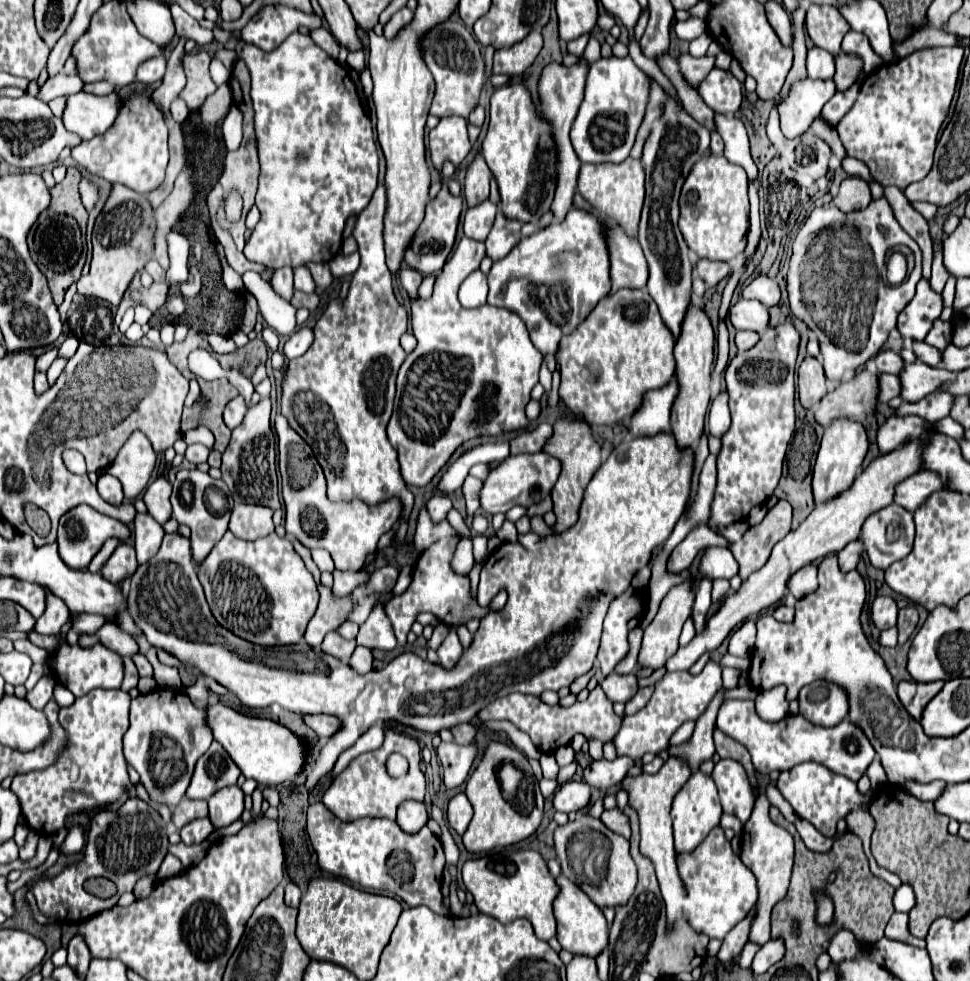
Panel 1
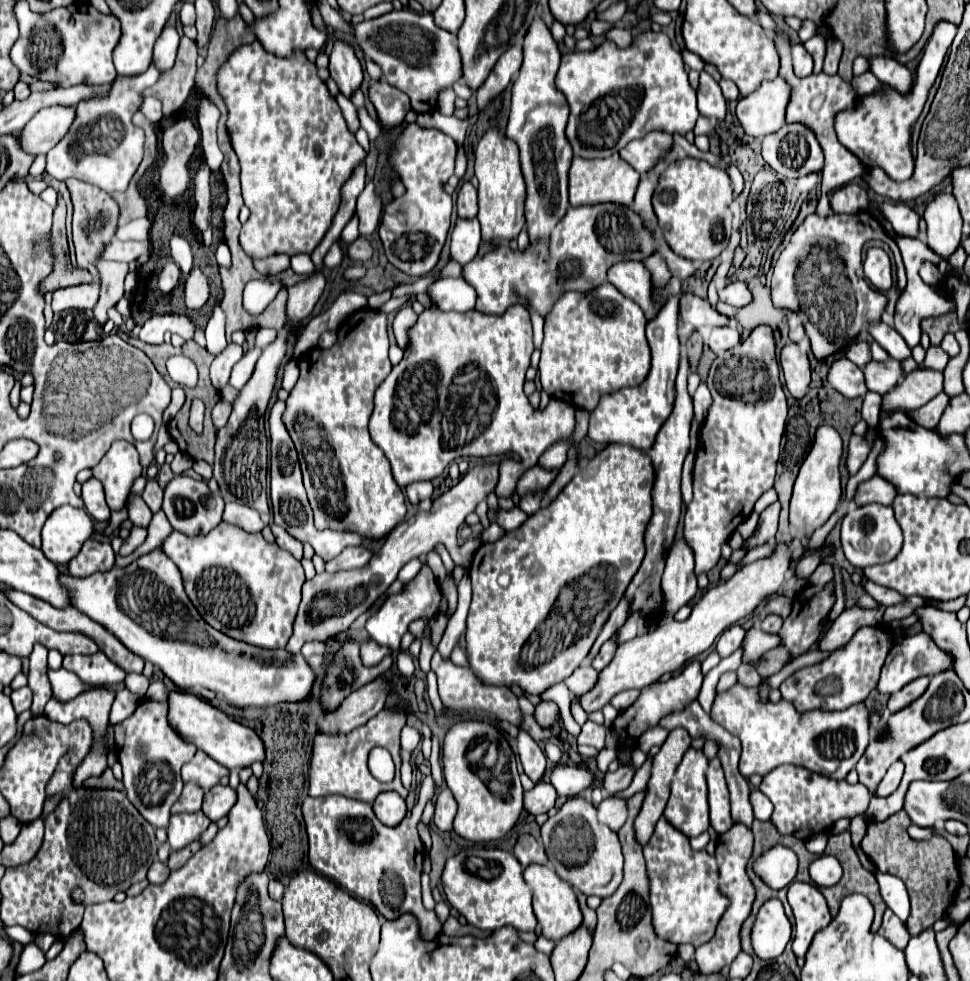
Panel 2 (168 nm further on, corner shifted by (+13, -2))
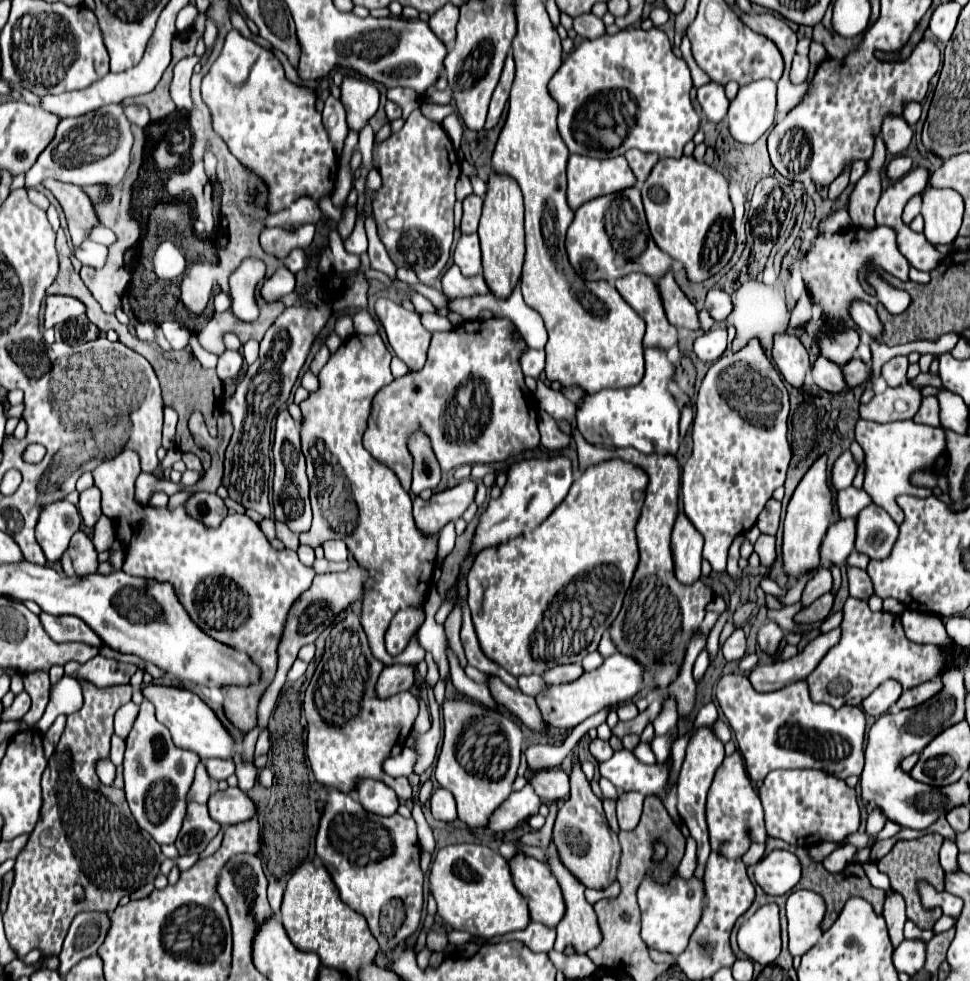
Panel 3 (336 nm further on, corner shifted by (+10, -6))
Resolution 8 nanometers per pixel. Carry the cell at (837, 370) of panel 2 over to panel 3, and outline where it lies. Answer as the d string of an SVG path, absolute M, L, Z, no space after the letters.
M827 356L817 358L817 362L811 368L811 378L819 388L823 388L827 392L833 392L833 394L849 390L847 382L845 382L843 368L839 364L831 362Z

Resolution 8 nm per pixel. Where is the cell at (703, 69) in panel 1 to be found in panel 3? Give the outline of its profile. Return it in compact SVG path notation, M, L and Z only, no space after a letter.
M625 28L615 36L605 34L597 40L583 40L551 78L549 92L559 104L559 132L571 154L613 158L637 148L643 152L657 152L661 158L681 158L685 144L693 140L699 128L699 116L689 98L691 86L691 72L685 60L673 54L665 32L659 28L651 28L649 32Z

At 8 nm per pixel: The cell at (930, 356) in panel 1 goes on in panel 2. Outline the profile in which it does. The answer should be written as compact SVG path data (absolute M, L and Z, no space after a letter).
M886 322L872 324L872 326L868 326L868 332L892 358L904 360L904 358L910 356L908 344L904 342L904 338L890 324L886 324Z

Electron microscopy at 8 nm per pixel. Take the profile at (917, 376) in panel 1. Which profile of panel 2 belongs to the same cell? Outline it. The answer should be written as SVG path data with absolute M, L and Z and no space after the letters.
M870 360L868 366L862 368L862 372L866 378L868 390L878 392L878 394L890 392L904 378L904 372L898 360L886 360L886 362Z

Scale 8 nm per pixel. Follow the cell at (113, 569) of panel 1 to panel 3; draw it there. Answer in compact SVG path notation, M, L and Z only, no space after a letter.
M77 532L71 538L71 546L69 546L67 554L63 554L61 564L63 564L63 572L67 576L95 574L99 568L99 560L97 560L97 550L95 550L91 538L83 532Z

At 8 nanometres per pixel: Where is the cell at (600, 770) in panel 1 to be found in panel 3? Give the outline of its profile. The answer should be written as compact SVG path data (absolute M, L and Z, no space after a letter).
M541 770L541 772L533 772L529 782L535 786L535 792L541 796L543 802L557 802L557 800L565 800L571 792L571 784L569 784L569 776L563 770Z

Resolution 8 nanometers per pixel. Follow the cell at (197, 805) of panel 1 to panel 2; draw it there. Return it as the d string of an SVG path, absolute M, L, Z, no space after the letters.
M186 782L186 784L184 784L184 790L182 790L182 796L178 798L176 806L172 806L172 814L200 810L200 806L202 806L202 796L204 796L204 790L202 790L200 786L196 786L194 782Z

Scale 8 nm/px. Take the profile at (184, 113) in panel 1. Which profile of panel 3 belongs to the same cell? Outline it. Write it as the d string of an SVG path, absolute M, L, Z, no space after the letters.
M127 106L125 114L127 114L129 122L133 122L133 124L137 124L141 128L151 124L151 114L149 114L149 110L145 106Z

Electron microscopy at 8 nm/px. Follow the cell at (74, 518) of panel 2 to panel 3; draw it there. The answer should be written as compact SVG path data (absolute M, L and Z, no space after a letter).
M67 500L53 502L43 508L39 516L39 524L35 528L37 542L43 548L43 554L49 562L59 562L67 552L71 534L75 534L81 526L81 514L77 506Z

